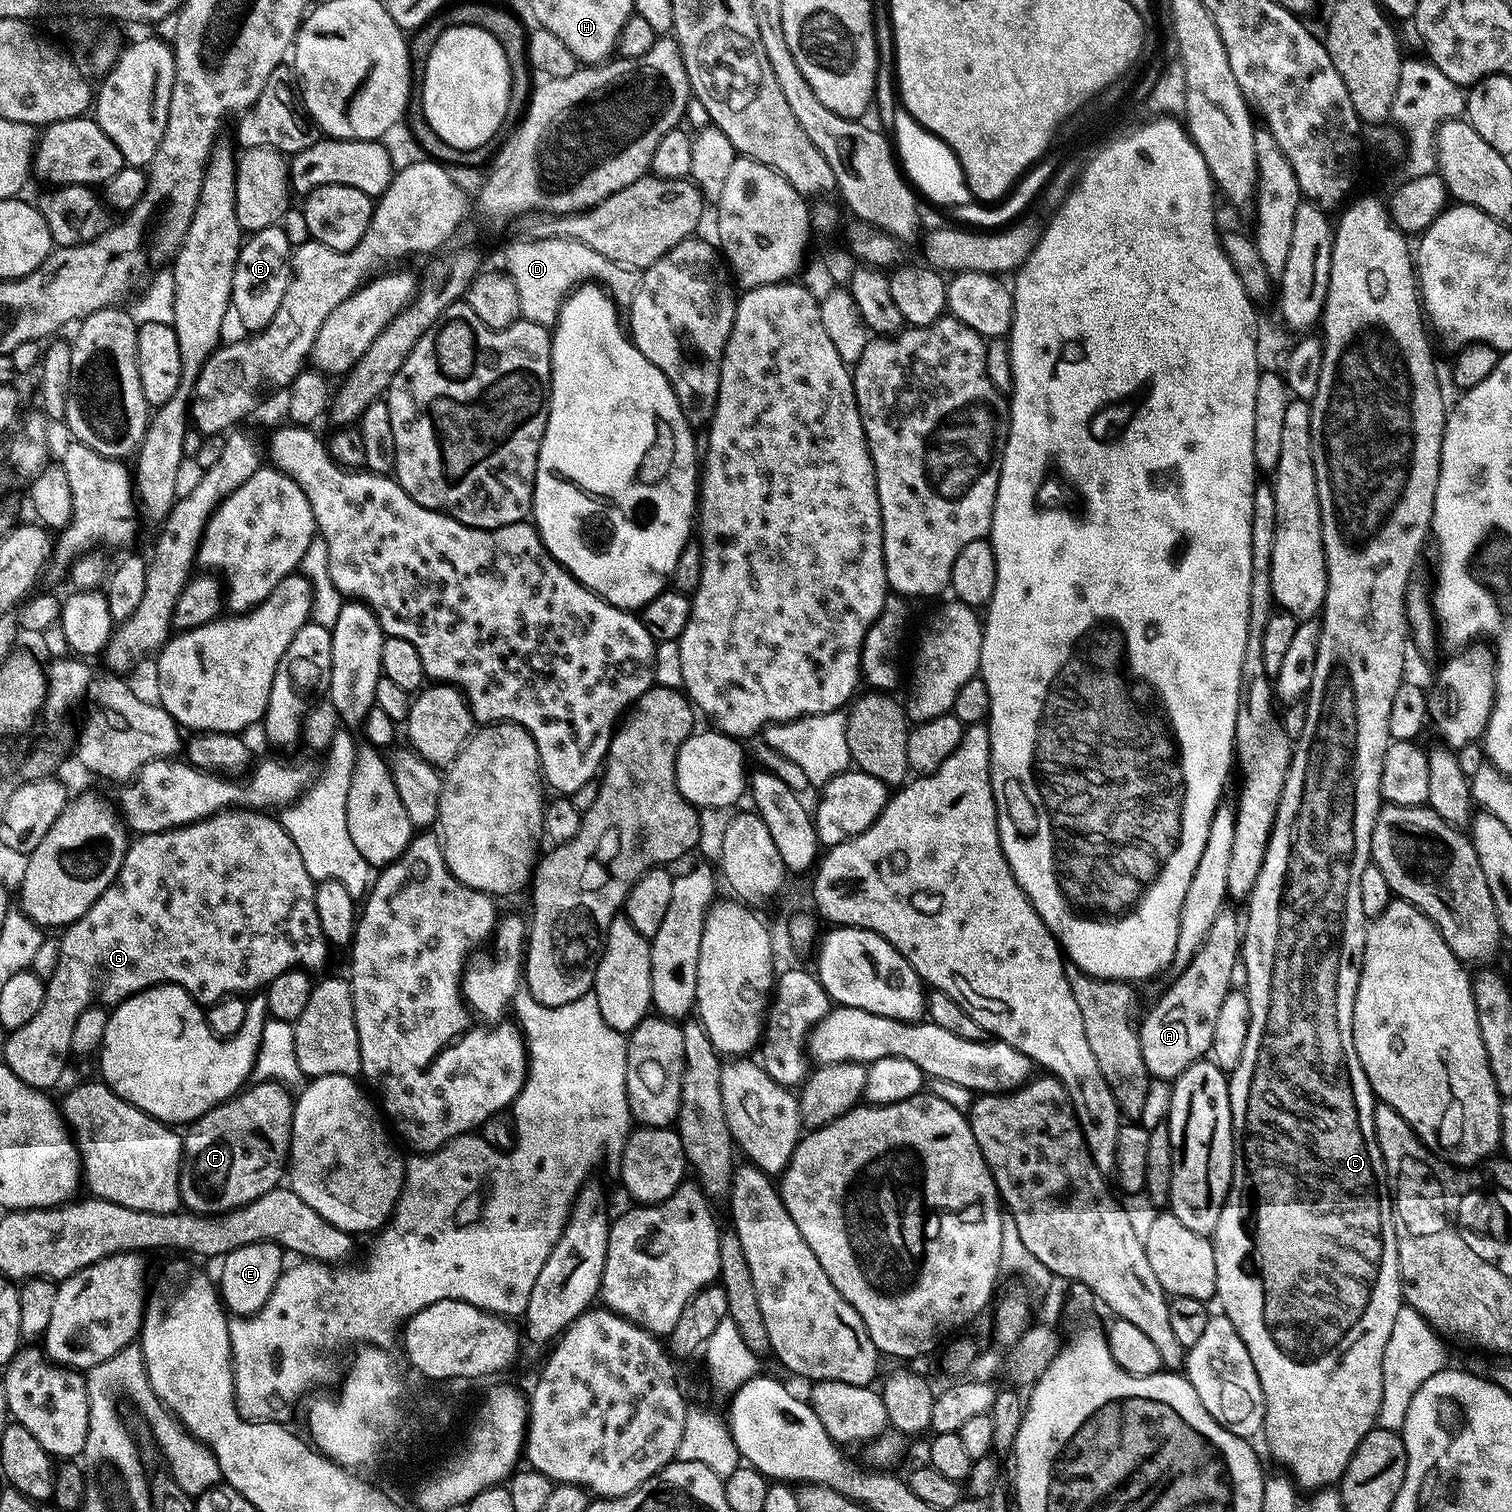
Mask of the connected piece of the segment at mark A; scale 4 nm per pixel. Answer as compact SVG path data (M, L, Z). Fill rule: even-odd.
M1225 908L1214 918L1214 926L1210 926L1210 934L1206 934L1206 942L1202 942L1190 966L1179 972L1160 1001L1139 1021L1142 1058L1149 1077L1175 1081L1189 1066L1211 1053L1214 1022L1218 1022L1218 1010L1222 1010L1226 994L1233 991L1230 973L1241 956L1242 920Z

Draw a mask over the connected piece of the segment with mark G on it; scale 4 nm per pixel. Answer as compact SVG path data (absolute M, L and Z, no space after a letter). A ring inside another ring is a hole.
M229 810L194 824L172 828L169 832L140 834L129 843L128 852L114 882L96 899L94 906L90 906L90 910L82 914L82 918L78 918L63 929L59 937L58 970L54 970L54 974L46 982L42 1010L38 1010L38 1014L34 1014L34 1018L30 1018L26 1026L7 1033L7 1040L2 1049L3 1063L8 1064L10 1070L14 1070L14 1074L22 1078L22 1082L26 1082L26 1086L52 1090L52 1087L59 1082L60 1075L68 1064L68 1056L70 1057L72 1052L70 1034L74 1030L74 1022L78 1022L78 1016L95 1004L115 1006L131 998L134 993L145 992L147 988L154 988L157 984L176 984L180 988L185 988L195 998L197 1004L211 1006L228 996L244 996L249 994L248 992L258 991L259 988L260 991L267 989L271 980L291 968L299 966L305 970L313 970L312 968L320 968L327 962L330 945L322 934L322 926L315 909L317 885L310 878L302 862L302 854L298 854L298 846L294 846L294 838L290 838L283 823L272 816L275 815L265 814L260 810Z

